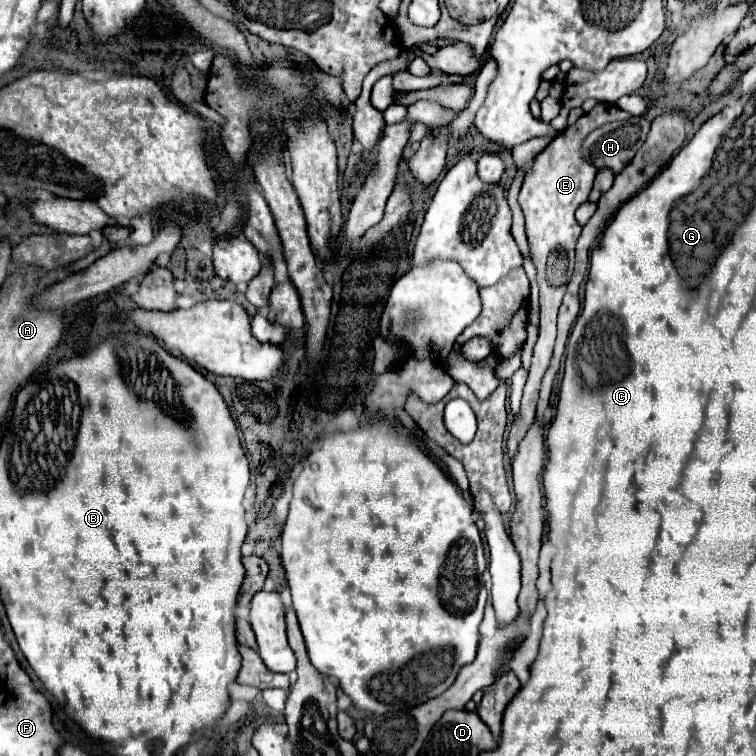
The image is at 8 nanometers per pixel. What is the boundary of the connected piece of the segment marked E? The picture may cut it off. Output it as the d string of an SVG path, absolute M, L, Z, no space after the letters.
M598 102L588 114L580 116L578 122L570 128L566 128L562 134L558 134L536 158L532 168L526 172L522 190L520 190L520 206L526 218L526 238L530 244L530 254L532 262L536 266L536 282L540 288L540 336L534 346L534 356L532 356L532 366L528 374L528 382L524 386L524 396L520 404L520 412L512 422L510 434L508 434L508 456L510 462L514 460L518 452L518 444L524 438L526 430L534 422L534 412L536 412L536 402L538 402L538 390L540 390L540 380L550 364L554 340L556 340L556 316L558 308L562 304L562 296L566 292L566 284L570 282L572 270L574 270L574 246L580 236L582 226L576 222L574 212L580 204L588 200L588 194L592 190L592 182L596 176L596 168L590 166L590 162L582 160L580 146L582 140L598 126L614 120L628 120L630 114L620 110L616 104L604 104Z

